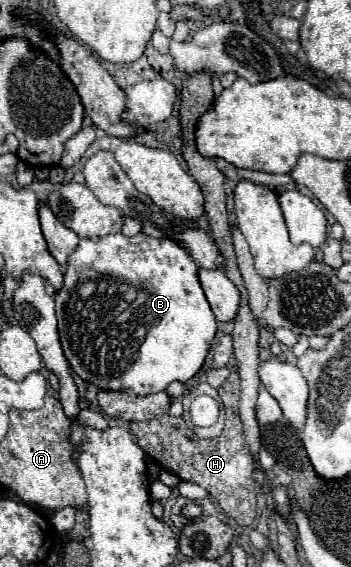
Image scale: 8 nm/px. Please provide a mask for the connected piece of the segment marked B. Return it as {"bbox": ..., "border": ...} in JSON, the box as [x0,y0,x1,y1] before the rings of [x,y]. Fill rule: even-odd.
{"bbox":[56,234,217,396],"border":[[[110,234],[104,238],[80,238],[78,248],[70,254],[70,260],[64,266],[64,284],[56,292],[56,318],[58,318],[58,334],[60,334],[60,344],[64,350],[64,356],[70,364],[70,368],[86,382],[100,390],[112,390],[112,392],[130,392],[136,396],[148,396],[154,392],[162,392],[170,382],[188,382],[204,364],[206,354],[210,350],[210,344],[214,340],[217,331],[217,321],[210,310],[210,304],[200,288],[198,282],[198,264],[188,256],[188,252],[178,246],[170,238],[152,238],[146,234],[136,234],[136,236],[124,236],[124,234]]]}

